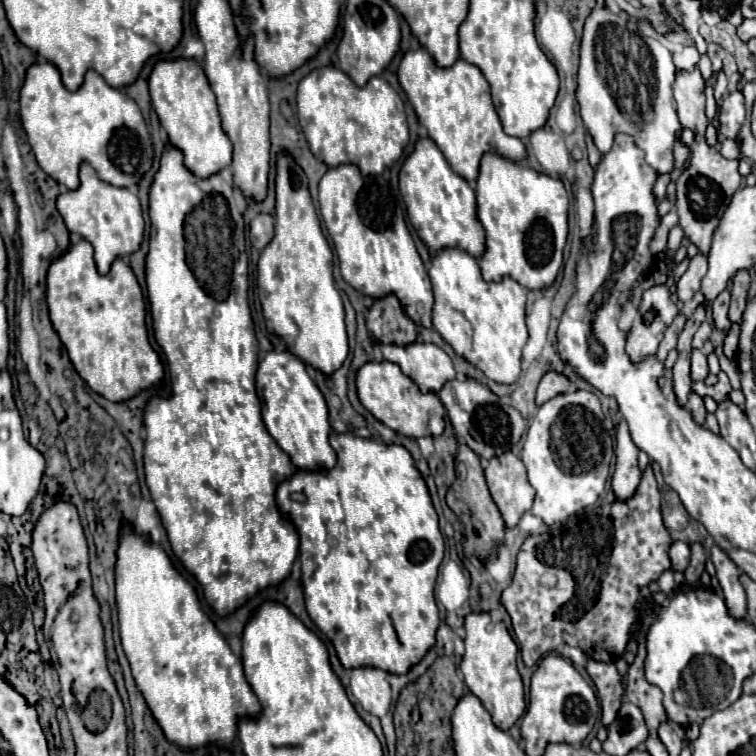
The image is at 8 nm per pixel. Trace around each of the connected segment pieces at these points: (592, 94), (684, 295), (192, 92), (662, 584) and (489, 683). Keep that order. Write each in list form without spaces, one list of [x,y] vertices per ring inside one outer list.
[[[596,8],[586,20],[584,34],[580,44],[580,68],[578,68],[578,88],[576,100],[580,106],[580,118],[592,136],[596,148],[606,154],[612,148],[616,134],[630,134],[640,150],[646,154],[646,162],[656,170],[656,174],[670,174],[674,170],[672,146],[676,132],[680,128],[676,106],[672,98],[674,84],[674,62],[672,52],[656,38],[642,36],[636,26],[624,22],[618,14],[612,14],[608,8]]]
[[[696,254],[690,260],[690,266],[684,272],[684,276],[676,282],[676,296],[682,302],[690,300],[700,290],[700,282],[702,282],[704,274],[706,274],[706,258],[702,254]]]
[[[184,58],[158,62],[150,74],[150,96],[170,144],[184,154],[184,166],[194,176],[210,178],[232,162],[232,146],[222,132],[214,92],[198,62]]]
[[[668,569],[662,573],[660,578],[658,579],[659,588],[662,592],[664,592],[668,599],[672,598],[677,590],[677,585],[674,580],[674,571],[672,569]]]
[[[468,614],[464,628],[466,628],[466,638],[464,638],[466,652],[460,670],[464,674],[466,686],[482,700],[484,708],[492,716],[492,722],[500,730],[508,730],[526,710],[522,678],[516,668],[518,648],[512,636],[508,634],[504,622],[492,622],[488,614]]]

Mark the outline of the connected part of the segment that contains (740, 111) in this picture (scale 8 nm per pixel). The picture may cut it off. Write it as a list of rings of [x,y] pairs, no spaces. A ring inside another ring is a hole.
[[[740,90],[730,92],[718,112],[718,120],[720,120],[720,128],[718,132],[726,138],[736,138],[742,124],[746,118],[746,108],[744,108],[744,96]]]

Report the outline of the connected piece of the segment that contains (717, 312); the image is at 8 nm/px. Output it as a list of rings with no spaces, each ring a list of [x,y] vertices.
[[[724,290],[722,294],[718,294],[718,298],[712,302],[712,318],[714,318],[714,326],[722,332],[730,330],[732,322],[728,320],[728,308],[730,308],[730,292]]]

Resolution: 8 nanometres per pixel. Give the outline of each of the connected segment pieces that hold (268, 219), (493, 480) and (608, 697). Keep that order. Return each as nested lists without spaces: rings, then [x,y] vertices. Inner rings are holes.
[[[258,214],[250,222],[250,242],[256,250],[262,250],[268,246],[268,242],[274,238],[274,218],[270,214]]]
[[[512,452],[492,458],[486,468],[486,484],[504,518],[506,528],[514,528],[534,502],[534,488],[526,478],[526,468]]]
[[[588,660],[586,672],[594,680],[596,690],[600,694],[602,724],[608,728],[614,722],[614,718],[616,718],[616,714],[618,714],[618,710],[622,706],[622,696],[626,692],[626,682],[618,674],[618,670],[616,670],[616,666],[612,662]]]

